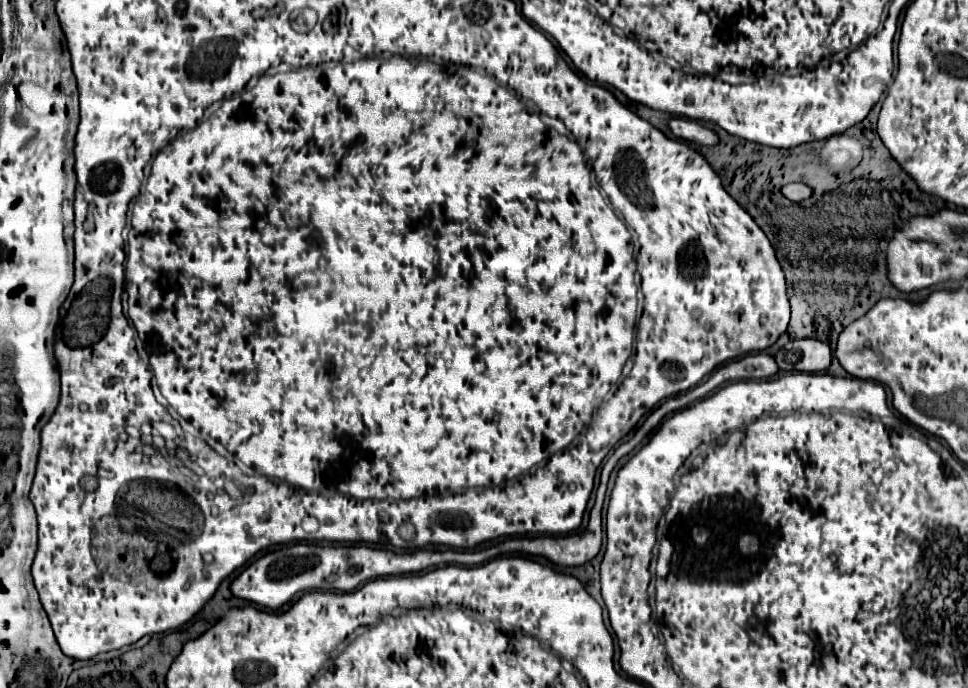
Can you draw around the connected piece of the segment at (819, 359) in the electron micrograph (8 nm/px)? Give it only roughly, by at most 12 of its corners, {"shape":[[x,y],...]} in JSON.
{"shape":[[791,340],[773,358],[783,372],[821,372],[831,348]]}

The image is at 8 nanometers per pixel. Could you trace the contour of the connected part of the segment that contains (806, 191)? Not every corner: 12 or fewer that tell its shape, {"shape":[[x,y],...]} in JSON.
{"shape":[[787,184],[781,194],[791,202],[811,196],[807,184]]}

